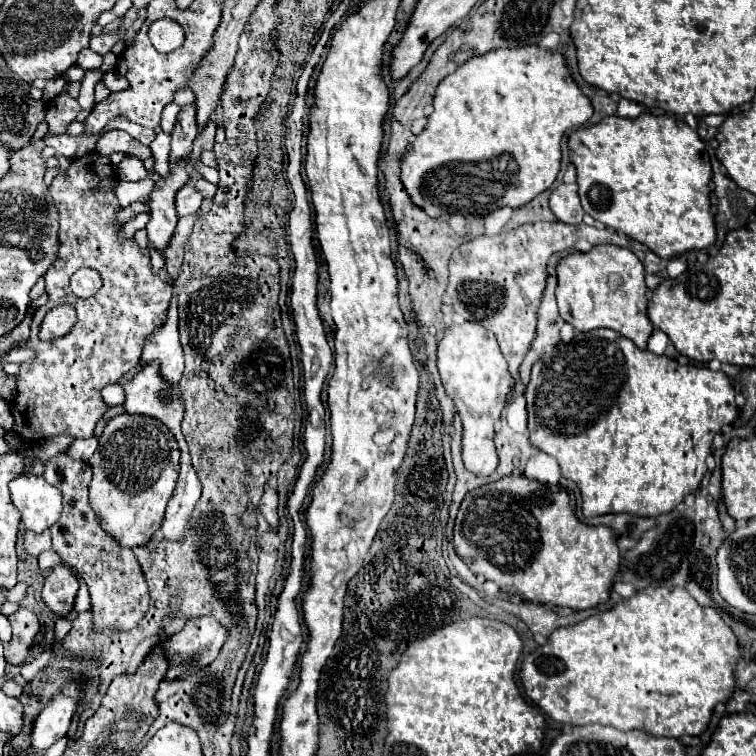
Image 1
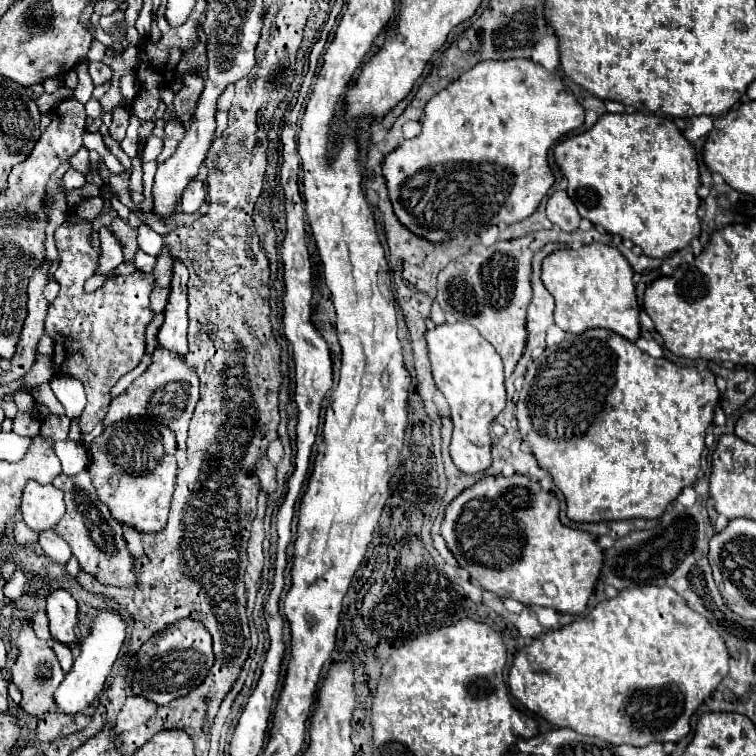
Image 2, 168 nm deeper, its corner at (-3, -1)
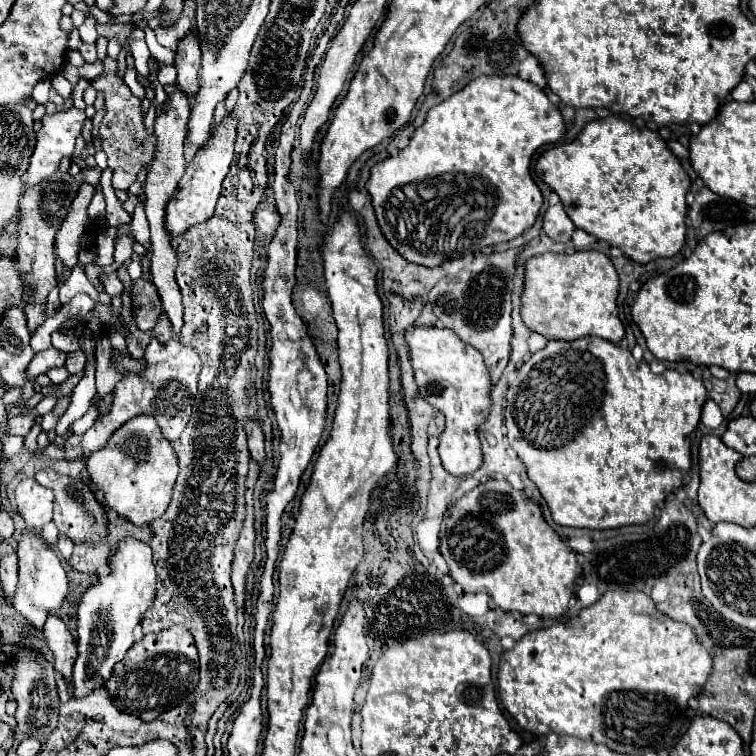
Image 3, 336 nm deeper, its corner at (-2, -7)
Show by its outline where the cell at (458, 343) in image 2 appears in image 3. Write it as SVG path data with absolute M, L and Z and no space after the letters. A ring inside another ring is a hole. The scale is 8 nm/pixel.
M413 328L405 334L405 338L411 346L411 362L421 396L445 414L445 430L439 436L439 456L443 468L453 476L473 474L483 464L477 428L489 418L493 404L491 374L483 356L447 328Z

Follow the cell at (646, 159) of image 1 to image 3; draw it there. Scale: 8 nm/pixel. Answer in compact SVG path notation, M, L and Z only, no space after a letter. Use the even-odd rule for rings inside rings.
M619 116L593 120L583 128L577 140L543 152L535 164L535 172L559 194L567 216L577 228L621 248L625 256L639 264L647 264L657 258L671 258L685 244L685 196L691 180L681 166L681 160L669 150L661 134L647 126L635 126L635 122Z

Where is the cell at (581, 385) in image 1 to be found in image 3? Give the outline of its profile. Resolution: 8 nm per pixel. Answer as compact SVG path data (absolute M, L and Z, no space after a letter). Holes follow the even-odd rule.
M585 336L573 342L565 340L549 340L549 344L535 352L531 360L527 360L517 378L509 384L507 396L505 396L505 424L507 424L507 438L511 448L519 454L519 458L527 466L529 478L535 482L539 488L541 496L547 500L553 520L559 526L573 526L573 528L595 528L595 530L607 530L607 528L621 528L621 526L631 526L631 524L645 524L653 518L655 508L665 502L665 498L683 486L683 476L691 470L691 444L689 444L689 434L697 430L701 422L701 410L707 400L707 390L701 380L693 378L693 374L685 372L679 374L677 370L665 370L661 374L651 372L649 364L645 360L637 362L627 348L621 348L613 342L607 342L597 336Z

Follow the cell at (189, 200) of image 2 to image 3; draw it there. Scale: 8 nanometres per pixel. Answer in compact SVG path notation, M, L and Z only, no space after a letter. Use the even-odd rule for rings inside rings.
M227 116L215 130L213 130L213 138L195 154L195 158L187 164L187 170L183 174L183 178L179 180L177 192L175 196L169 200L167 204L167 230L171 232L171 236L177 236L181 232L185 232L187 228L191 228L193 224L199 224L203 220L207 220L213 212L215 212L215 204L221 192L221 182L229 172L229 164L233 160L233 142L235 142L235 118Z

